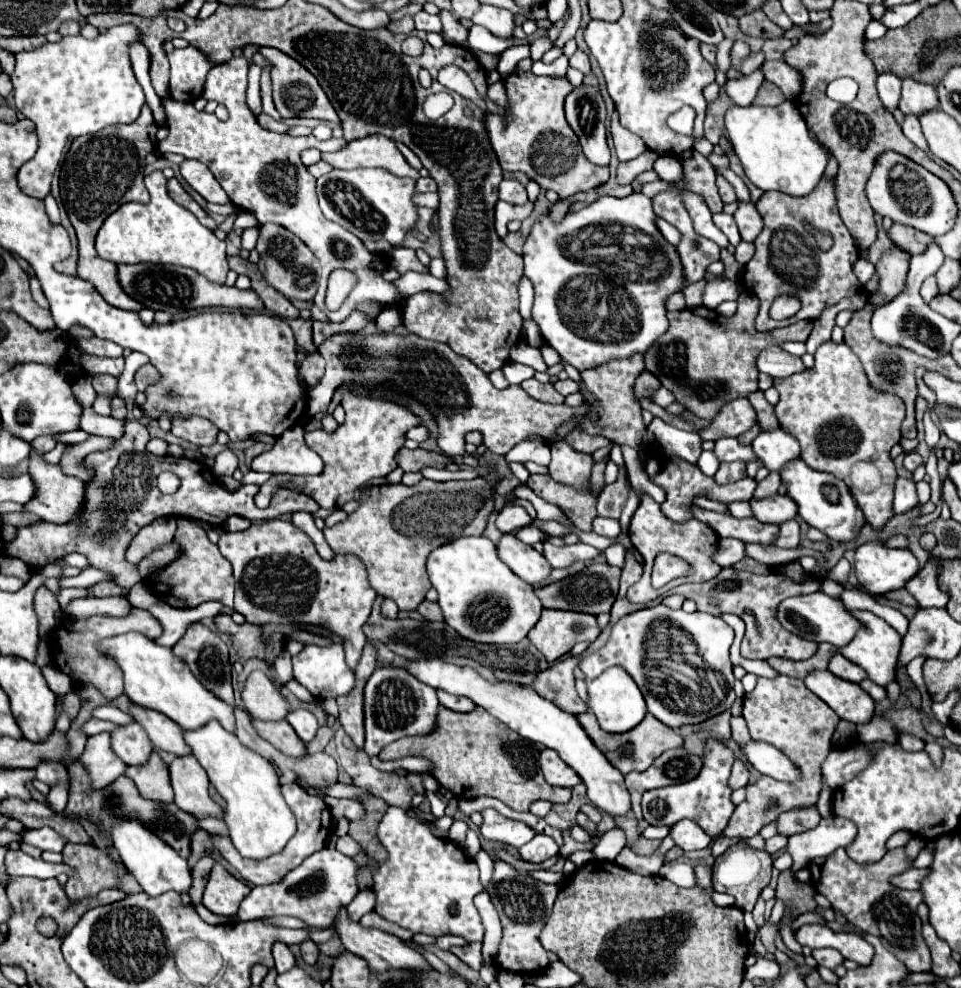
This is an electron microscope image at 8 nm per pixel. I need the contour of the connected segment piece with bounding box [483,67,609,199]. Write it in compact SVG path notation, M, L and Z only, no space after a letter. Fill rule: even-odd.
M515 67L505 77L505 89L509 97L509 125L503 127L503 119L497 115L483 117L491 147L503 169L527 173L527 177L537 181L543 189L557 191L561 199L607 183L609 169L591 167L591 163L587 163L577 135L565 121L563 101L573 89L565 75L537 77L531 71L521 71Z

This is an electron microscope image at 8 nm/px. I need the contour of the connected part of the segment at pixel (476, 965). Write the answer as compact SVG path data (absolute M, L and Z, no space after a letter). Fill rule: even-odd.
M469 943L463 947L451 947L449 949L453 955L457 955L463 963L467 963L471 969L481 969L483 957L481 957L481 943Z

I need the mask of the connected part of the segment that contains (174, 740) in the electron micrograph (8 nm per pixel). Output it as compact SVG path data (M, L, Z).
M131 703L129 707L129 715L143 725L143 729L147 731L153 747L169 751L173 755L189 755L191 751L187 751L187 745L183 743L183 731L179 731L179 727L175 727L175 723L171 723L171 719L167 719L167 715L159 715L159 711L151 711L145 709L141 705Z

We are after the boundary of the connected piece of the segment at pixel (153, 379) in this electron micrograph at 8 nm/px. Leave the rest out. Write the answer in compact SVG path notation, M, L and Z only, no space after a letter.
M149 363L143 365L143 367L139 367L137 373L135 373L135 385L137 385L139 391L145 391L147 385L157 383L157 381L159 381L159 373L157 373L155 367L149 365Z

